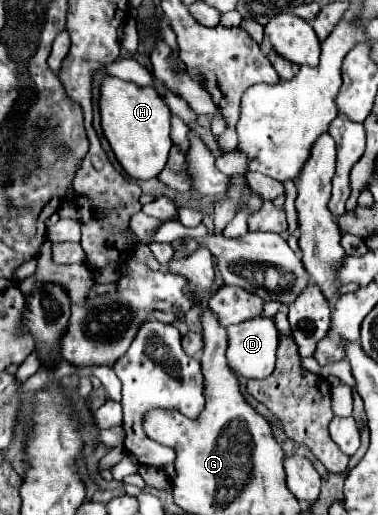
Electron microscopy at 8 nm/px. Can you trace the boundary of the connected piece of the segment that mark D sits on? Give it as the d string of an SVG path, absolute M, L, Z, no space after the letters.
M258 316L240 324L234 324L228 328L228 352L226 358L230 362L230 368L238 376L246 378L264 378L270 376L276 364L276 348L278 348L278 330L274 324L274 318Z

